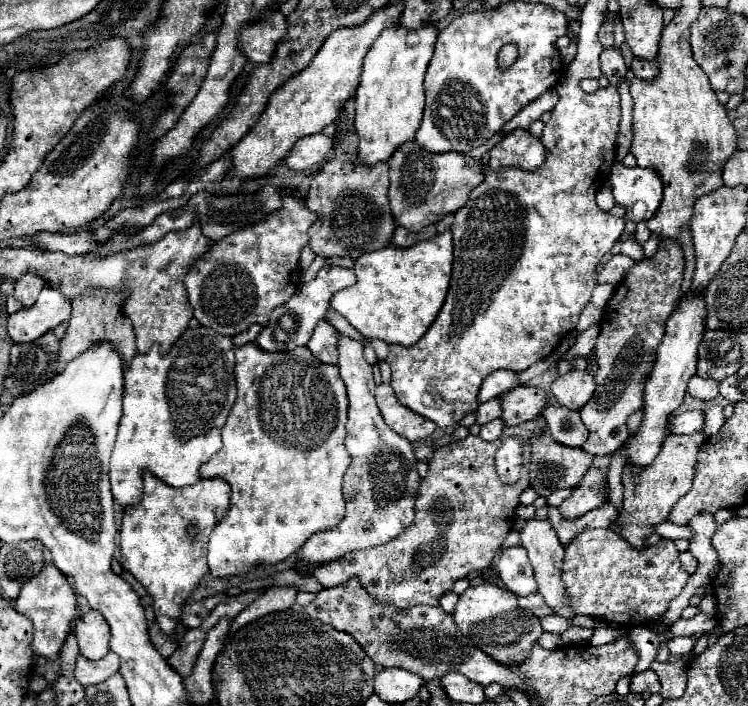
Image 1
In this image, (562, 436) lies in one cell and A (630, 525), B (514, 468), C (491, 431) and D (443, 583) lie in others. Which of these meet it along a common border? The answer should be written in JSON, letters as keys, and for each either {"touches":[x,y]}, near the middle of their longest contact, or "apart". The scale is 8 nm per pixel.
{"A":"apart","B":"apart","C":"apart","D":{"touches":[546,421]}}

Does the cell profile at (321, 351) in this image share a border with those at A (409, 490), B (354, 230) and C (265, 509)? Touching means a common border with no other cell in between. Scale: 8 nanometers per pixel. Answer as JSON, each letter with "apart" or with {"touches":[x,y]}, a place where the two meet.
{"A":{"touches":[337,349]},"B":"apart","C":{"touches":[318,359]}}

